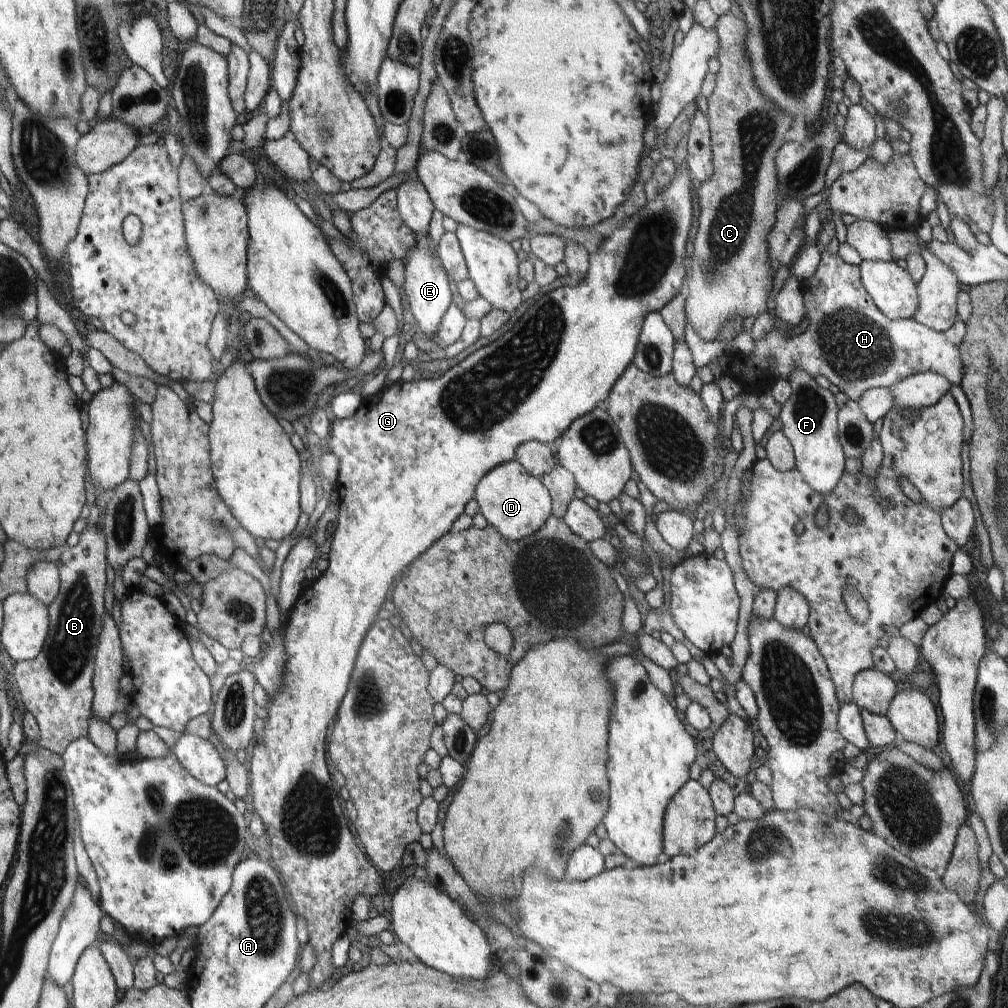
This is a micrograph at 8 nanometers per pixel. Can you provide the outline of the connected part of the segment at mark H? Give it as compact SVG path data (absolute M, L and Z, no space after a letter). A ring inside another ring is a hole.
M828 251L822 252L821 258L814 276L801 282L808 318L806 330L790 336L790 324L769 312L776 324L765 338L755 341L754 352L750 356L740 353L740 360L738 354L731 357L729 376L739 381L743 393L769 392L772 382L788 379L796 368L808 372L814 379L819 374L824 376L854 402L858 402L870 388L890 388L916 372L935 372L951 385L960 384L963 377L960 344L966 334L966 325L961 318L944 332L932 330L914 319L890 320L876 308L866 292L859 266L852 266L840 255Z

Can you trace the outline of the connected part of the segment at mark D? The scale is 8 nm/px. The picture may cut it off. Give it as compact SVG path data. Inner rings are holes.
M514 460L489 470L476 485L473 499L478 502L479 512L486 518L488 525L494 526L508 540L518 541L538 532L552 515L552 500L548 489L539 478L528 474L528 471L519 462Z

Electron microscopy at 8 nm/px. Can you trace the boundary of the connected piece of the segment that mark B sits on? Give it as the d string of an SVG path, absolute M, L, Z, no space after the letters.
M101 523L84 528L80 533L79 541L72 547L66 547L60 558L55 562L59 577L60 588L56 600L47 607L49 612L49 630L44 642L44 648L40 654L32 660L16 663L14 675L11 675L10 682L18 686L22 702L26 705L27 711L34 716L40 730L40 740L25 739L17 750L17 756L10 762L5 762L6 776L14 800L22 807L27 799L27 786L24 776L24 756L27 756L43 747L62 755L66 747L77 738L86 737L88 734L88 720L92 715L94 661L98 652L98 638L102 632L102 616L104 616L104 590L106 589L106 564L107 544Z

